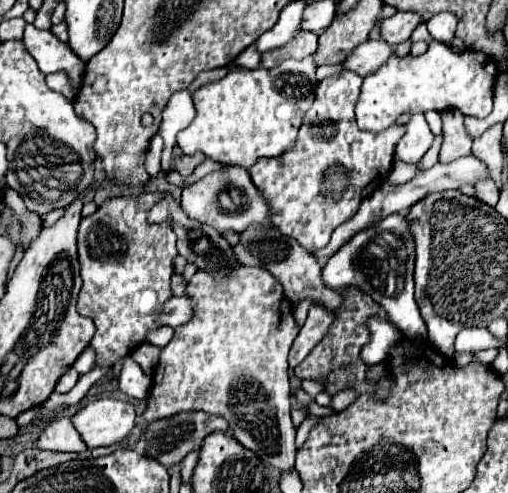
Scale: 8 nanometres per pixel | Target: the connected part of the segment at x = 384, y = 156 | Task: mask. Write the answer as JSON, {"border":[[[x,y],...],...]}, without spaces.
{"border":[[[353,71],[323,79],[315,91],[315,103],[303,117],[295,147],[279,157],[261,157],[249,169],[255,187],[273,207],[273,225],[283,235],[293,237],[309,253],[323,249],[333,229],[349,221],[361,201],[387,179],[395,145],[403,137],[403,125],[391,125],[377,135],[357,127],[353,109],[361,85],[363,77]]]}

